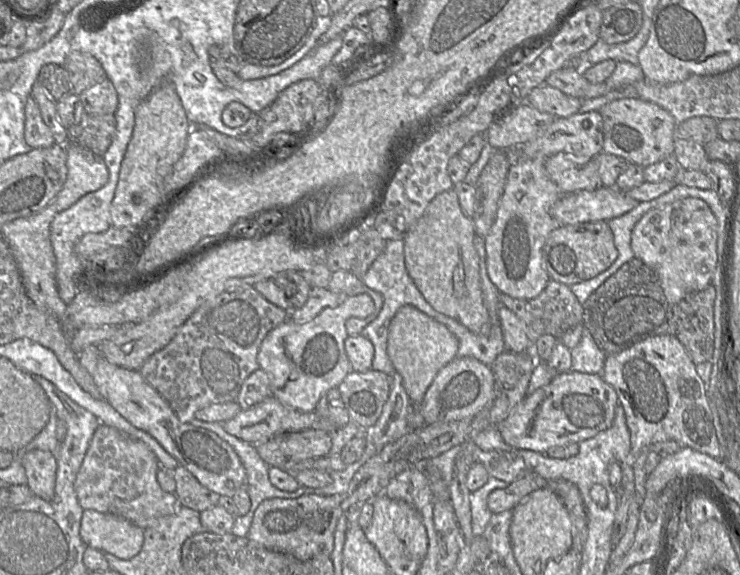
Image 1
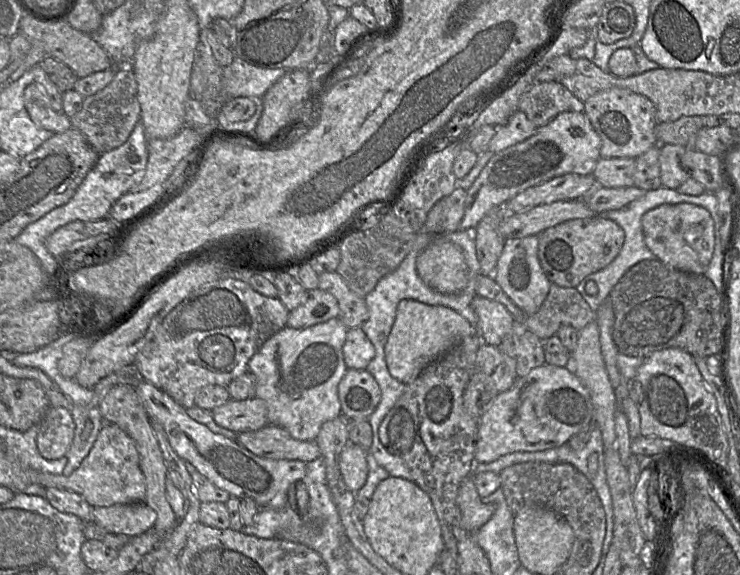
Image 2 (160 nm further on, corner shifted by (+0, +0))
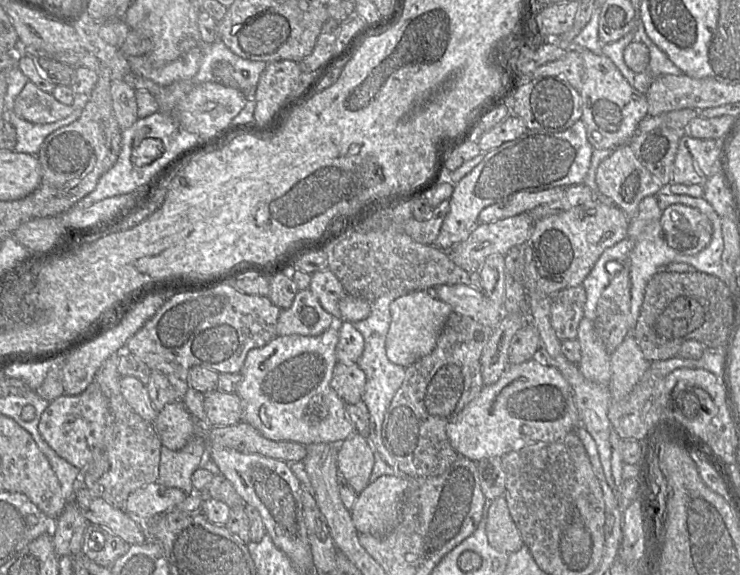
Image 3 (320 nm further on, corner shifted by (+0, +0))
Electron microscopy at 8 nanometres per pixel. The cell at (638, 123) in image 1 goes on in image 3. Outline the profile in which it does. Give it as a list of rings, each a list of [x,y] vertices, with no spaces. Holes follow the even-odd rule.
[[[580,49],[584,63],[581,95],[582,121],[594,149],[616,149],[629,143],[639,122],[648,115],[646,95],[632,87],[607,56]]]

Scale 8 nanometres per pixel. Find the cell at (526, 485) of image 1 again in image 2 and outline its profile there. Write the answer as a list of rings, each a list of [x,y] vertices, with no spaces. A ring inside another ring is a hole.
[[[467,476],[460,484],[457,504],[461,511],[461,526],[470,533],[483,526],[496,510],[493,503],[484,503],[481,499],[473,476]]]

